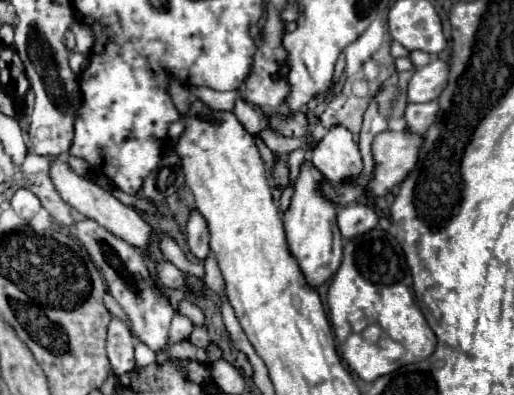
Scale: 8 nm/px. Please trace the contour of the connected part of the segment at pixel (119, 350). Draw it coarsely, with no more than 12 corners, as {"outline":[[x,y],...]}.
{"outline":[[112,318],[106,352],[116,376],[136,366],[130,328]]}

